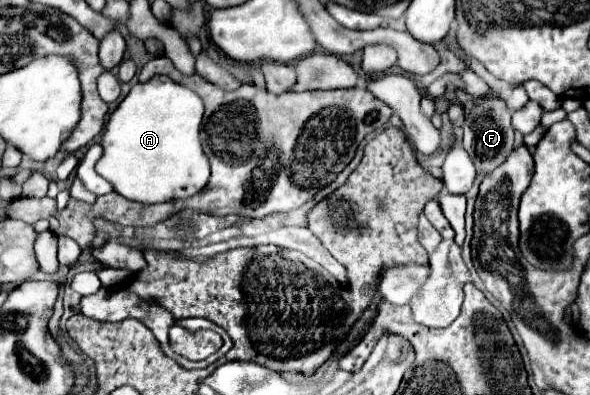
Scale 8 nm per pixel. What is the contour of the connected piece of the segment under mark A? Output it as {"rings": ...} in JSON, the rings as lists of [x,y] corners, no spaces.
{"rings":[[[156,75],[148,83],[136,83],[132,91],[126,95],[126,99],[110,115],[104,127],[102,135],[104,155],[98,161],[96,171],[108,181],[112,181],[114,191],[138,203],[164,203],[198,193],[210,179],[208,157],[204,157],[200,145],[202,115],[204,115],[202,99],[192,89],[172,81],[166,75]]]}

